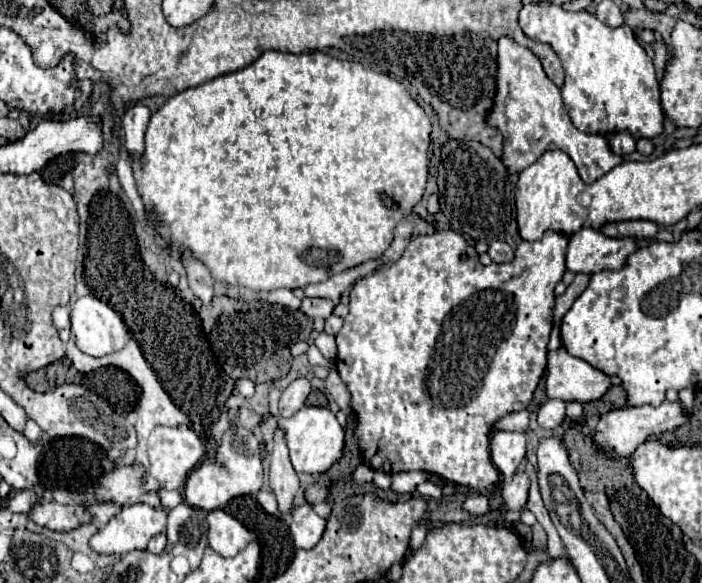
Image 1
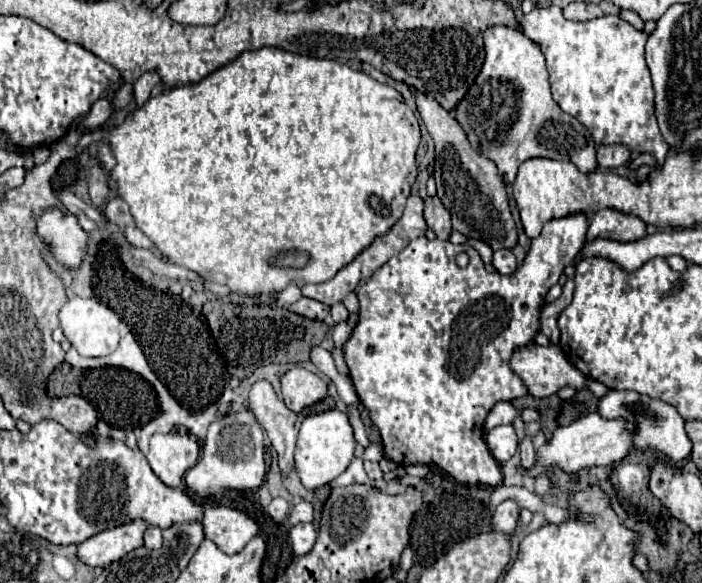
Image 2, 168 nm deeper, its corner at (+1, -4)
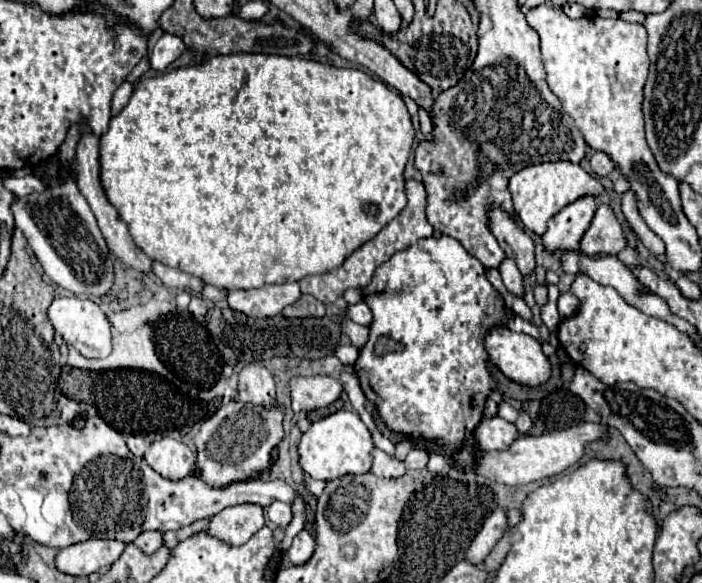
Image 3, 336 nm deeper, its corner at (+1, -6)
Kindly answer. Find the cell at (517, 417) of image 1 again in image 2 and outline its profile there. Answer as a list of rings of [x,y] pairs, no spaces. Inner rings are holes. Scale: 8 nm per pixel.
[[[498,401],[494,405],[494,409],[488,413],[486,421],[484,421],[484,429],[490,431],[496,425],[508,425],[514,421],[514,417],[518,415],[518,411],[514,409],[514,405],[510,401]]]

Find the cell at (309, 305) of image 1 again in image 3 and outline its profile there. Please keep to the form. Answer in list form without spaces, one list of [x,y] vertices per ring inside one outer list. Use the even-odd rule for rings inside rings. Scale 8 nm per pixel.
[[[302,295],[294,305],[282,311],[282,315],[286,317],[324,317],[324,313],[326,313],[326,307],[312,295]]]

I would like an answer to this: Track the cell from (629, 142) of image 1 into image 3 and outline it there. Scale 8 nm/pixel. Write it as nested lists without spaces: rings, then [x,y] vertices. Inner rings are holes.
[[[596,151],[592,157],[590,157],[590,165],[592,165],[592,171],[600,177],[606,177],[608,173],[612,173],[616,169],[616,163],[602,151]]]

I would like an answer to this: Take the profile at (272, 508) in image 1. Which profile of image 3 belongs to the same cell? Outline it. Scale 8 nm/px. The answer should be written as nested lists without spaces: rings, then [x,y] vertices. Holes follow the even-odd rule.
[[[274,501],[268,509],[268,519],[272,523],[276,523],[278,527],[286,527],[290,521],[292,521],[292,511],[290,511],[290,505],[288,503],[282,503],[282,501]]]

